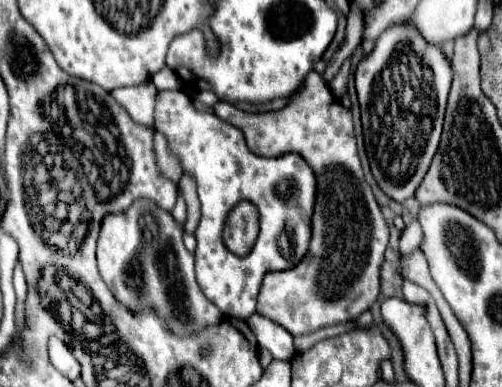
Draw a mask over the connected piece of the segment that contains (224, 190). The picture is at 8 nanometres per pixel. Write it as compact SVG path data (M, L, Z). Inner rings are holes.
M180 89L156 93L154 121L156 131L166 137L170 153L198 185L202 203L202 219L194 233L198 241L198 285L224 315L248 319L256 311L256 295L264 273L292 269L308 253L316 205L316 175L298 153L284 153L274 159L254 155L246 147L238 127L220 121L220 117L210 111L198 111L192 99ZM280 181L284 181L284 199L276 191ZM240 201L254 203L260 213L260 235L246 257L230 253L222 239L226 217Z

